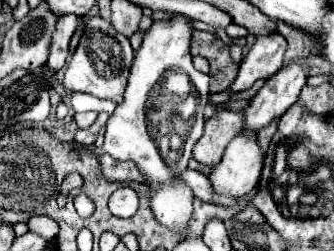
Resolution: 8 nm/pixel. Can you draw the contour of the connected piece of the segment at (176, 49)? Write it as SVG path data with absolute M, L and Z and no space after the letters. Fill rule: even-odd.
M173 16L171 20L161 20L153 22L153 26L145 32L143 44L135 54L135 62L131 66L129 82L123 92L123 100L117 104L115 112L107 120L105 128L105 142L101 152L113 156L115 160L131 160L139 166L139 170L151 178L153 186L153 196L151 196L151 210L155 218L165 224L169 230L175 232L185 232L187 230L187 220L191 218L193 212L193 192L177 182L181 170L187 170L187 162L191 158L191 150L195 142L203 136L203 110L207 104L209 96L209 76L201 74L193 68L191 64L191 54L189 54L189 42L193 28L187 24L189 18L185 16ZM171 114L177 114L179 118L185 120L185 124L171 124Z

